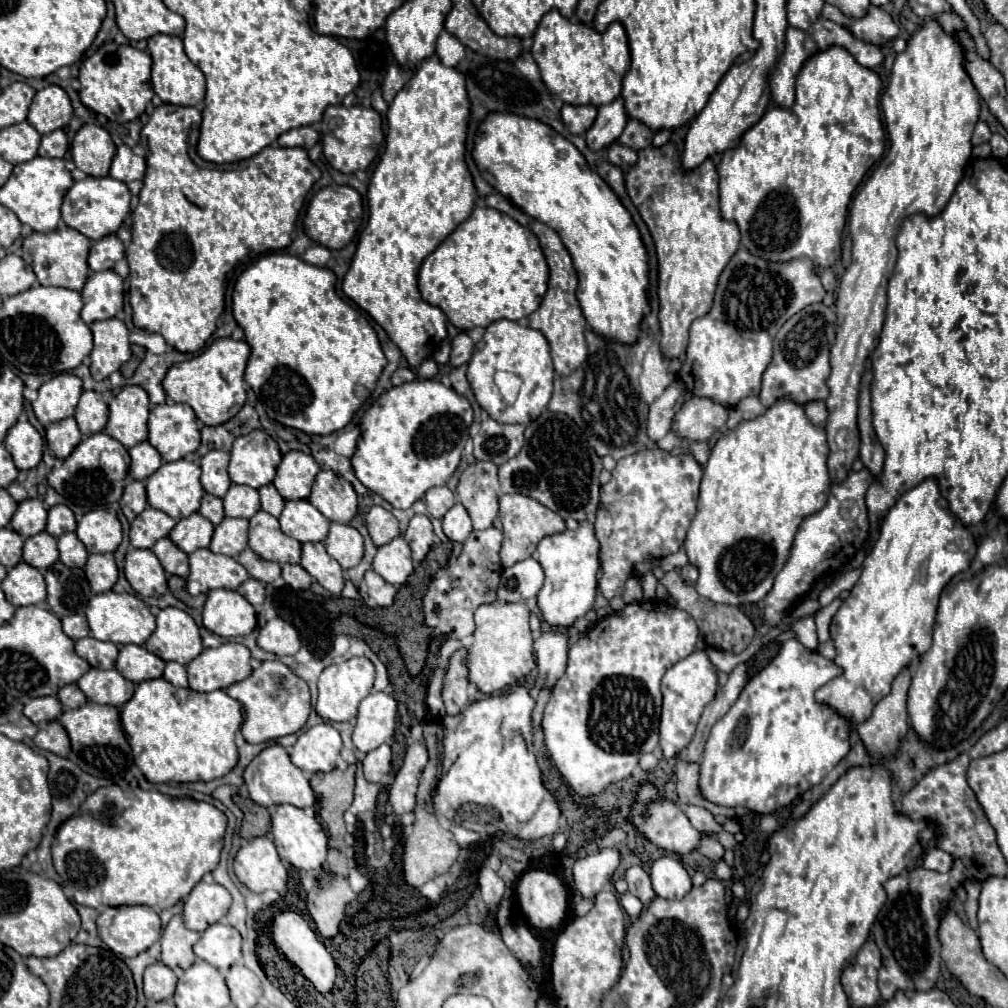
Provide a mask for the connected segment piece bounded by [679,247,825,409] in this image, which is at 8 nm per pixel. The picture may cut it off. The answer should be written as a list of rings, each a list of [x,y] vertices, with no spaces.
[[[739,247],[719,277],[711,311],[695,319],[689,329],[687,357],[679,371],[689,383],[689,393],[709,397],[727,409],[743,397],[759,395],[761,375],[771,363],[775,333],[787,319],[823,297],[825,289],[811,259],[771,263]]]

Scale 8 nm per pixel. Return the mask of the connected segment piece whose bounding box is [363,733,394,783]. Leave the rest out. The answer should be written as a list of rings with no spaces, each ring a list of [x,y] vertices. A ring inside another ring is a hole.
[[[394,733],[393,739],[391,739],[389,743],[383,743],[383,745],[381,745],[381,747],[377,747],[375,751],[367,753],[367,757],[363,759],[363,773],[365,773],[365,779],[367,779],[367,781],[371,781],[371,783],[380,783],[382,779],[389,774],[389,771],[391,771],[391,757],[392,757],[391,746],[393,742],[394,742]]]

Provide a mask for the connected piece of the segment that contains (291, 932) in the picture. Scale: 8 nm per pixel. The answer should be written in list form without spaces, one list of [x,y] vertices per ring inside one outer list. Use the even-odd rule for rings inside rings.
[[[285,911],[281,915],[277,915],[273,919],[273,925],[271,925],[271,937],[277,945],[277,949],[291,961],[295,963],[303,975],[315,985],[315,989],[319,993],[329,993],[331,989],[323,989],[323,987],[333,987],[335,985],[335,975],[337,975],[337,965],[331,957],[331,953],[325,949],[325,945],[317,939],[317,935],[313,933],[313,929],[309,927],[309,923],[299,915],[299,913],[293,913],[293,911]]]

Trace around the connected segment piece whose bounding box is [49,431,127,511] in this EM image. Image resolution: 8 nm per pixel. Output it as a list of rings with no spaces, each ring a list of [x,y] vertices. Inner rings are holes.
[[[101,431],[101,433],[91,435],[87,441],[83,441],[77,451],[71,453],[65,461],[56,461],[53,471],[49,473],[49,485],[51,485],[59,495],[63,495],[67,501],[71,501],[73,505],[81,507],[83,511],[91,511],[91,509],[99,509],[99,507],[109,507],[109,505],[117,503],[117,501],[121,499],[125,481],[115,481],[115,483],[109,481],[107,475],[105,475],[105,473],[101,471],[101,467],[99,467],[99,455],[101,455],[101,451],[123,451],[123,455],[127,455],[127,453],[125,453],[125,447],[121,449],[121,443],[119,443],[119,441],[115,441],[113,437],[109,437],[107,433]],[[81,451],[89,451],[89,453],[81,453]],[[95,461],[97,461],[97,463],[95,463]]]

